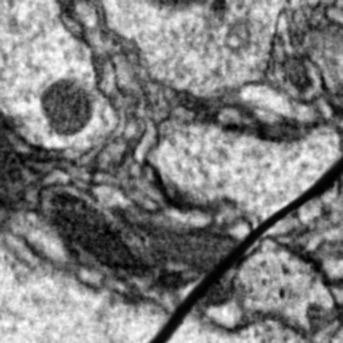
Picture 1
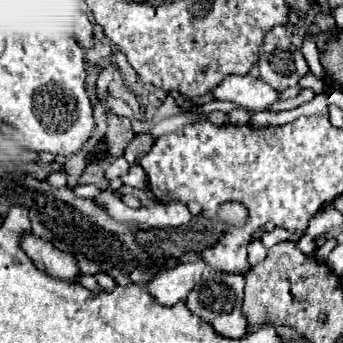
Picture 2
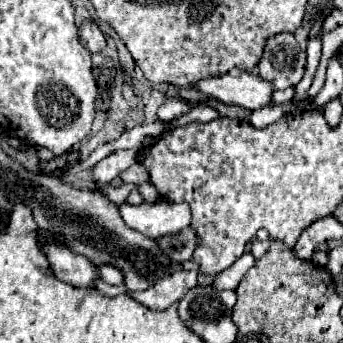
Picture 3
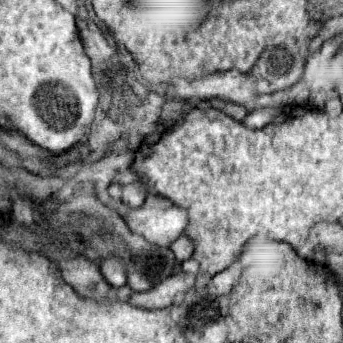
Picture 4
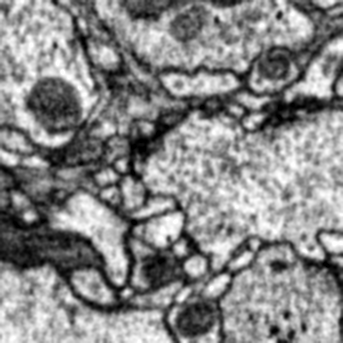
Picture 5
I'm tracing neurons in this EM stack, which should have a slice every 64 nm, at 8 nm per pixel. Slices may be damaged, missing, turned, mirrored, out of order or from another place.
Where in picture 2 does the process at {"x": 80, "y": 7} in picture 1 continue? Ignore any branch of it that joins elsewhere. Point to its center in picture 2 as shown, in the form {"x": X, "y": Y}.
{"x": 82, "y": 25}

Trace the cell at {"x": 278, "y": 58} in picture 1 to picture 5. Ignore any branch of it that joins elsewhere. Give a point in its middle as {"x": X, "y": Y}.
{"x": 276, "y": 70}

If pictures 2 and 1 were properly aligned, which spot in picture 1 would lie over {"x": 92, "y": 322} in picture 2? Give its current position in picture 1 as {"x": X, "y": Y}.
{"x": 99, "y": 340}

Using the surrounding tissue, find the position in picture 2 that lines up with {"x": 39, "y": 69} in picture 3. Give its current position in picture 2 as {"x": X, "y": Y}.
{"x": 34, "y": 74}

